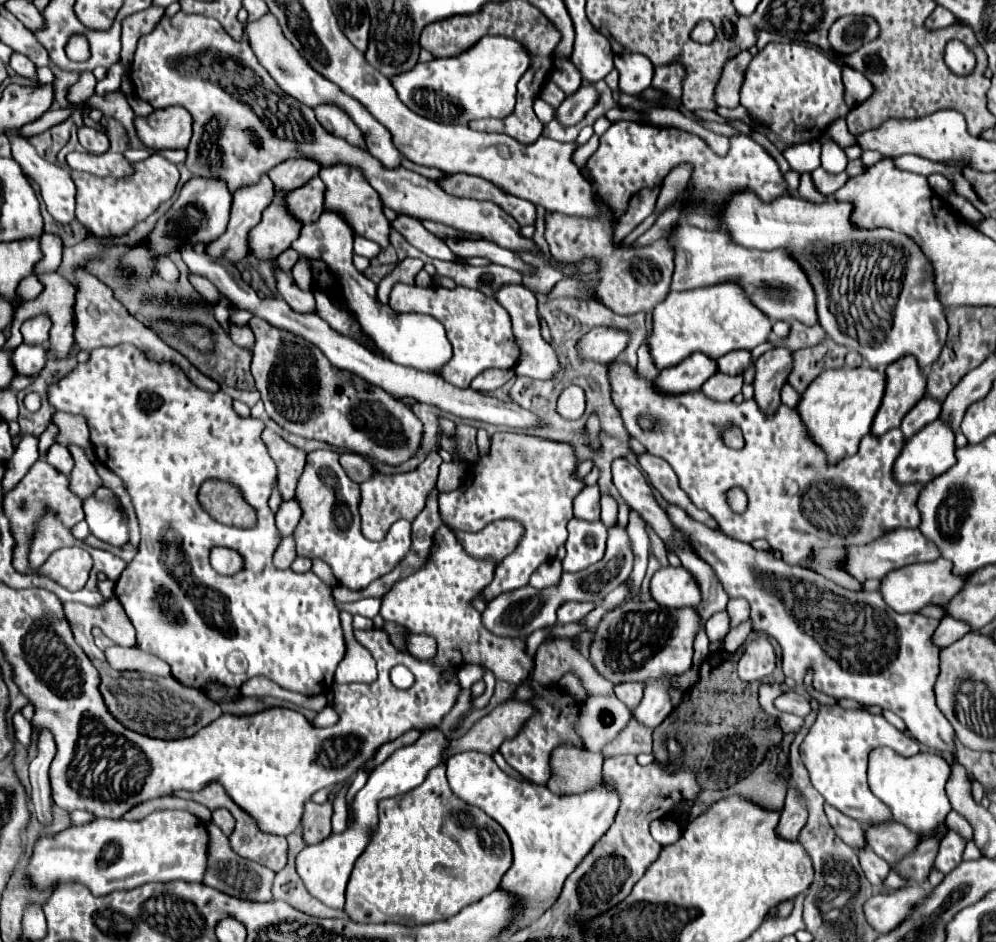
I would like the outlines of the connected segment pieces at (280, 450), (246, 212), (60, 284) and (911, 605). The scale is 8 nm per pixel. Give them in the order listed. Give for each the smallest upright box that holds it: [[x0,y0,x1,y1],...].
[[263,429,307,501],[207,175,275,263],[2,271,77,359],[881,559,969,613]]

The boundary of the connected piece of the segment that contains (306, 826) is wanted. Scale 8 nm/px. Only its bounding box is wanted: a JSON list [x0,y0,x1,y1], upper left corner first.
[303,785,343,843]

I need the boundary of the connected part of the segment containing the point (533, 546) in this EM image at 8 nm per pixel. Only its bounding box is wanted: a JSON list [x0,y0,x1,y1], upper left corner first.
[439,433,585,601]

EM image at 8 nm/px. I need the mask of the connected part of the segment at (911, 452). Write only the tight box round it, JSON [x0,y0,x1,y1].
[893,419,957,485]

